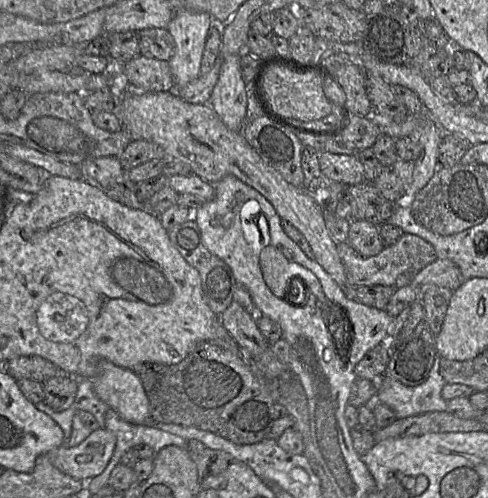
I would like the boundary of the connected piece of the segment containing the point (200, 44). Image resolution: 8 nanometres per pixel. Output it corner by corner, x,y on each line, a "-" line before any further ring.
179,11
167,30
175,42
175,53
168,61
175,87
182,87
200,75
201,60
215,20
205,12

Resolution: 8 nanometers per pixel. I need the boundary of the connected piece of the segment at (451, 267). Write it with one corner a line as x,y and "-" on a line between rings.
437,259
419,271
410,282
414,287
437,285
454,292
463,283
463,277
456,264
448,259

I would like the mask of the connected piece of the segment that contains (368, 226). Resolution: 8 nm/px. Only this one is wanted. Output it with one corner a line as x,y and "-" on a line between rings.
351,221
347,242
363,257
376,256
385,248
379,226
365,221

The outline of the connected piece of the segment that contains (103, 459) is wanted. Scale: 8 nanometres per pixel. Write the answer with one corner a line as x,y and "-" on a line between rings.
98,428
79,445
74,447
62,445
45,455
61,472
80,481
88,482
104,471
115,445
114,433
105,428

